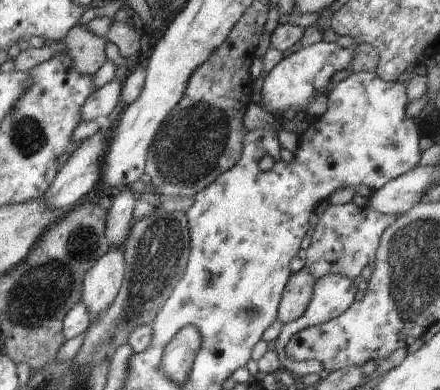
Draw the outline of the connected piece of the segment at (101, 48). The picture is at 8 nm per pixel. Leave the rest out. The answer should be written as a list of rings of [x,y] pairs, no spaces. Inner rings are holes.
[[[80,25],[70,28],[70,32],[63,39],[66,52],[72,58],[76,71],[88,76],[95,75],[107,61],[107,41]]]

